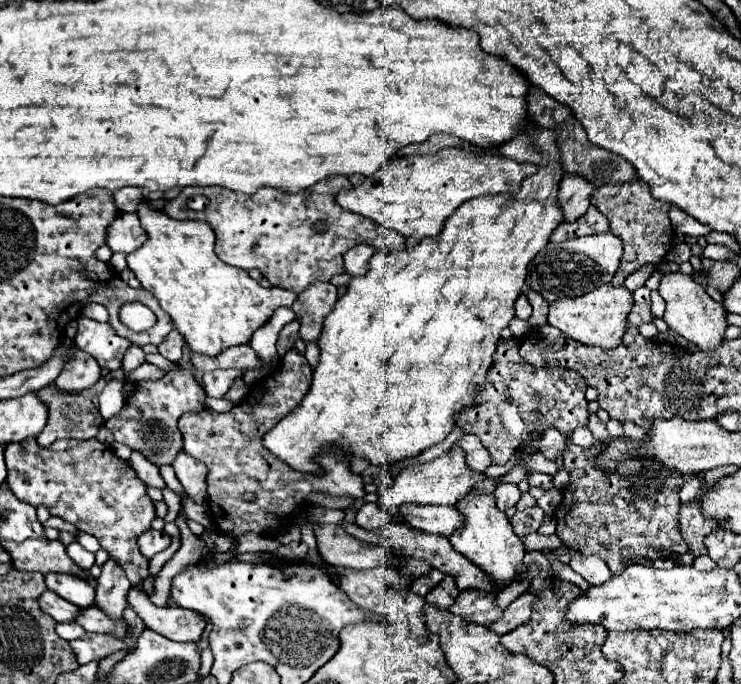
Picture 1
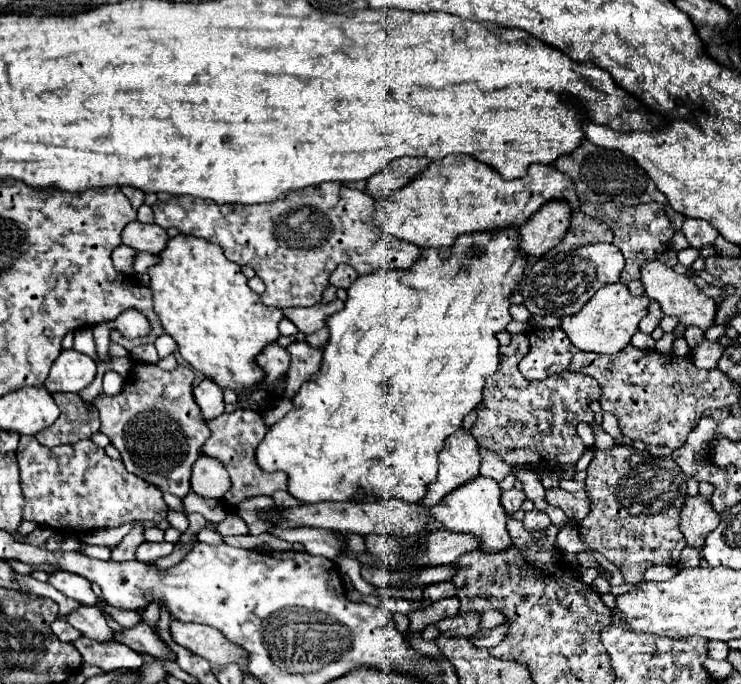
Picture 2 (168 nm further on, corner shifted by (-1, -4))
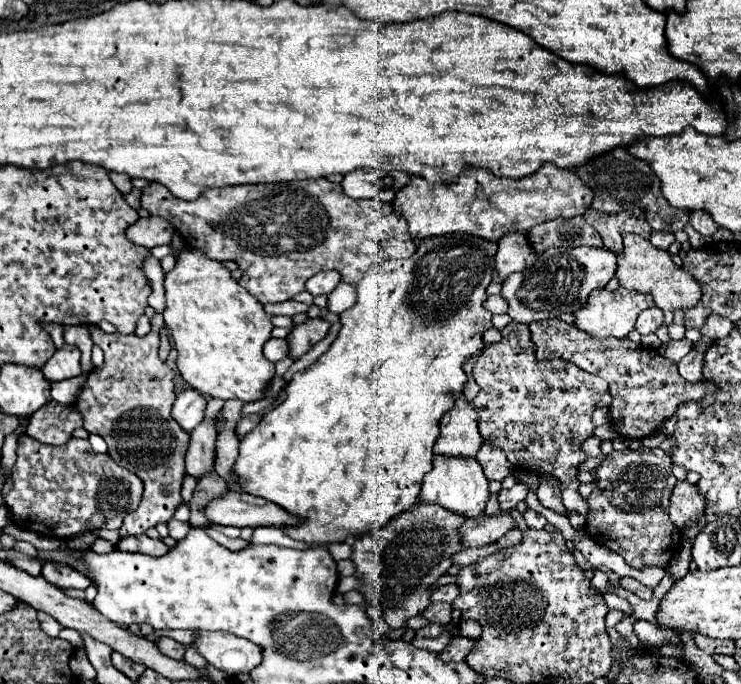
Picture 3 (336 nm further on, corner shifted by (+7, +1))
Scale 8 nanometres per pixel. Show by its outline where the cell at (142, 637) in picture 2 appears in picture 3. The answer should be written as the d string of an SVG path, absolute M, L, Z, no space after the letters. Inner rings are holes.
M161 637L161 639L157 639L157 645L159 645L161 651L165 651L165 653L167 653L169 657L173 657L173 659L183 659L183 655L185 655L185 645L177 643L175 639Z

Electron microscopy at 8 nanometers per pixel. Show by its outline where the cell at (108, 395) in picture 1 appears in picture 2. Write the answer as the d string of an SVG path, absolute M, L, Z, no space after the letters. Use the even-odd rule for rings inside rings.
M107 370L105 378L103 378L103 394L105 396L117 396L123 390L123 384L125 384L125 378L121 374Z

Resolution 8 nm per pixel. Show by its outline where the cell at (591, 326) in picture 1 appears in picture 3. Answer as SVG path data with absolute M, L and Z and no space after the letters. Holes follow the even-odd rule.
M619 287L617 291L607 291L607 289L599 289L591 293L591 299L587 303L587 307L583 307L581 311L575 313L575 325L587 333L591 333L593 337L605 339L605 337L627 337L633 329L635 329L635 319L643 309L655 307L655 301L651 299L651 295L643 295L637 291L627 291L625 287Z

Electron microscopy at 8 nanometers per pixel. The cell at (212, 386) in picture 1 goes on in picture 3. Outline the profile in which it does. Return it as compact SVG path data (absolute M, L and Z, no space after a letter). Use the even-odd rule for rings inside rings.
M187 389L187 391L177 395L177 401L173 403L171 415L183 427L183 431L191 433L205 415L205 403L207 401L203 399L201 393L197 393L195 389Z

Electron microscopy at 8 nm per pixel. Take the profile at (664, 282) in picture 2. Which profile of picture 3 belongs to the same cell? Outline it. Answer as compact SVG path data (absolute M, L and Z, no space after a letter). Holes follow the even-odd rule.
M635 233L623 235L623 253L617 255L615 277L619 279L619 285L623 285L625 289L651 293L655 305L663 311L695 307L695 303L699 303L701 297L701 285L695 283L695 279L685 269L677 267L667 251L653 247L647 239Z

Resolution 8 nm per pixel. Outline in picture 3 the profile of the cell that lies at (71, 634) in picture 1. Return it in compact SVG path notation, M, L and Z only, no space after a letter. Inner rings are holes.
M37 613L37 619L39 619L39 623L41 623L41 629L43 629L49 637L57 637L59 631L63 629L61 623L55 621L55 619L51 619L51 615L47 615L47 613Z

